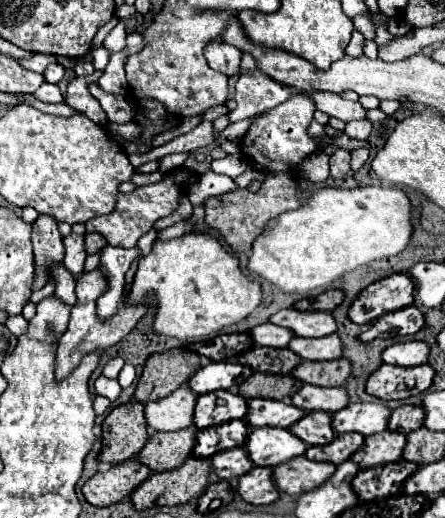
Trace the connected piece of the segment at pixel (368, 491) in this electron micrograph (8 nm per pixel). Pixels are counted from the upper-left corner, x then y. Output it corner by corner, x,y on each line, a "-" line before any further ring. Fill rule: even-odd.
398,460
398,462
392,462
392,464
382,464
382,466
366,468
366,470
360,470
354,476
352,488
354,488
356,496
362,502
380,500
380,498
396,494
402,488
402,484
416,470
418,470
418,464
406,462
406,460

